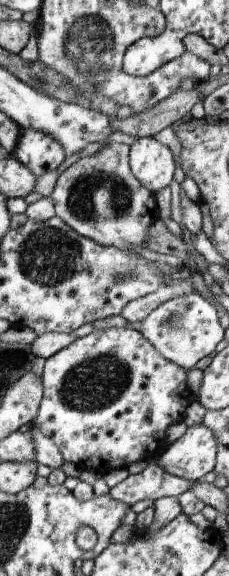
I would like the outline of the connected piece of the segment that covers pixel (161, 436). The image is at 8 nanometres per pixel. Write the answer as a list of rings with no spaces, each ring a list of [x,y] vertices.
[[[124,327],[94,330],[45,360],[46,393],[35,423],[58,447],[64,461],[80,470],[94,469],[104,476],[111,469],[127,468],[131,463],[154,457],[166,439],[166,429],[184,420],[188,389],[186,371],[187,368],[162,355],[140,331]]]

